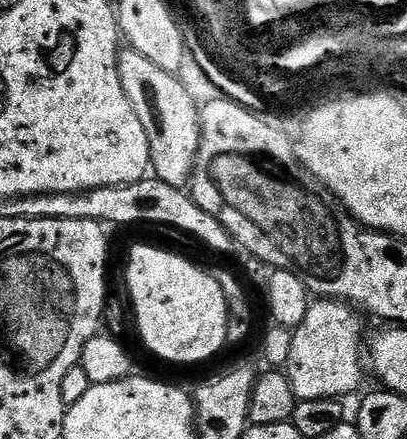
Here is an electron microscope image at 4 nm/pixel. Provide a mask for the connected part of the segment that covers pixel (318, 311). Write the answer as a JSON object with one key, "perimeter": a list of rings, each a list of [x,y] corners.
{"perimeter":[[[319,298],[312,303],[299,327],[294,329],[285,365],[296,401],[346,398],[358,390],[363,380],[359,351],[365,348],[362,319],[364,317],[346,302]]]}

